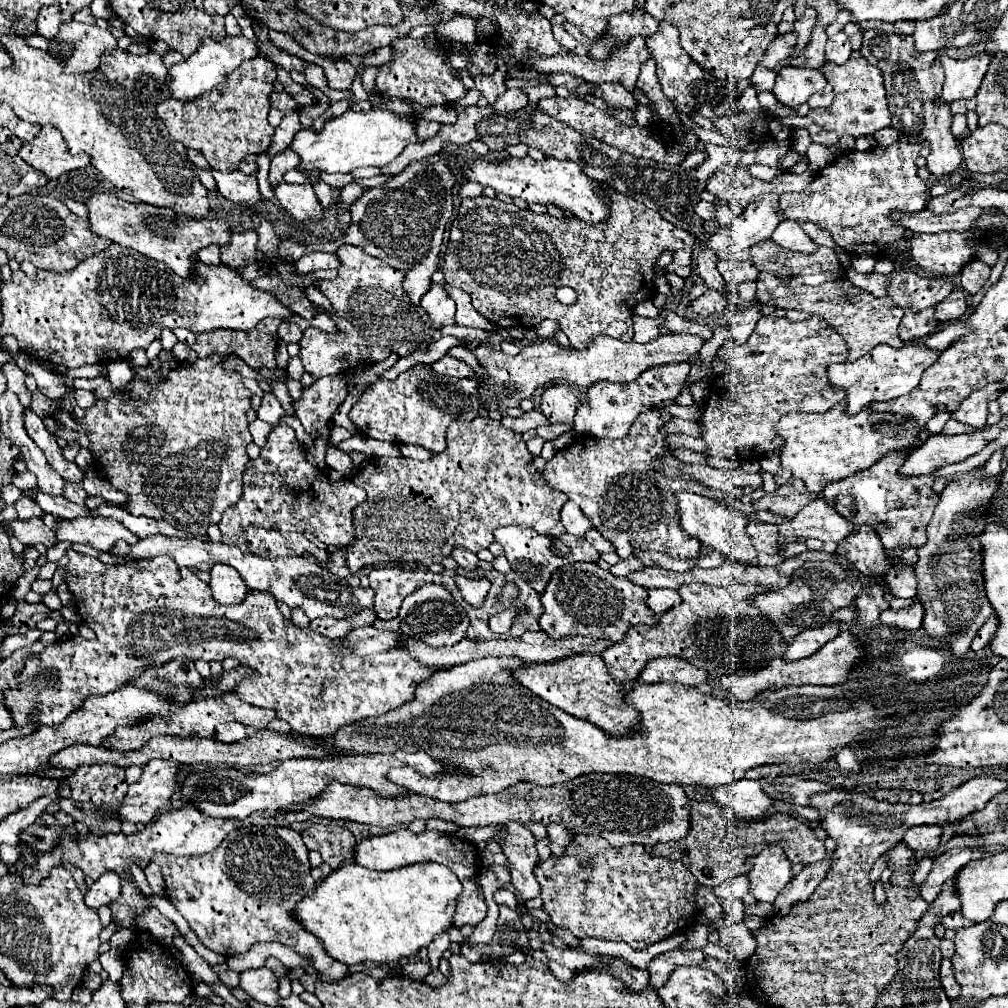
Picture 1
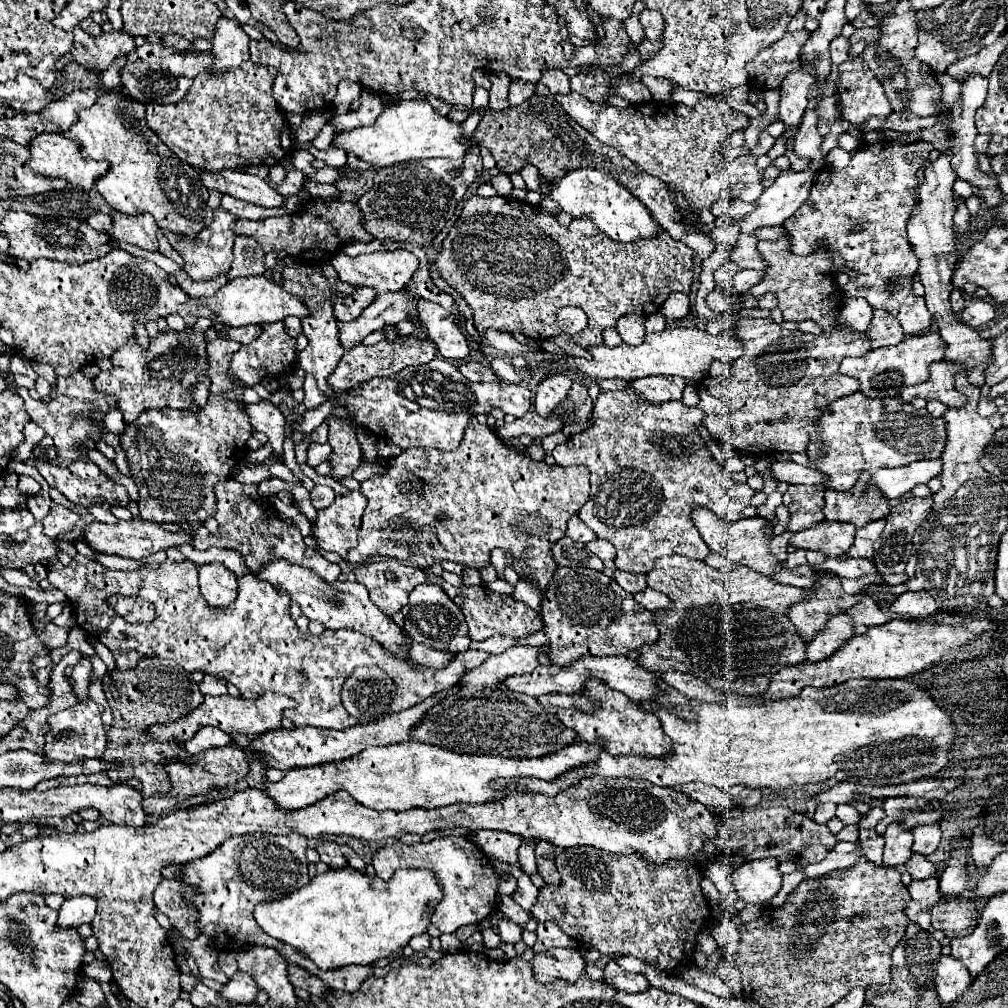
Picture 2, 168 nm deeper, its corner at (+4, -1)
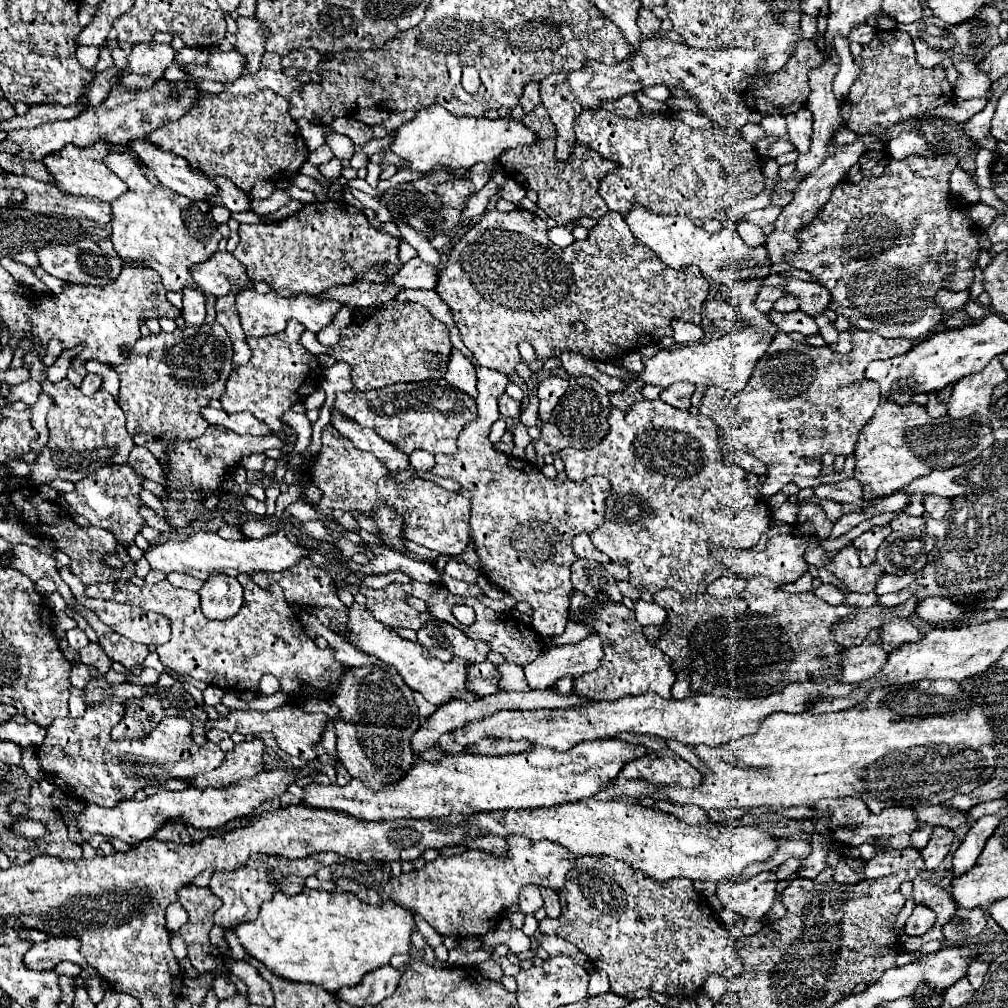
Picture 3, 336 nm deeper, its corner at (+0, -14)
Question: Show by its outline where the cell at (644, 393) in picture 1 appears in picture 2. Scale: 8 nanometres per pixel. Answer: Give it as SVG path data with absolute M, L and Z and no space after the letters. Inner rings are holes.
M655 376L655 378L639 378L629 384L629 388L643 394L649 402L667 402L667 400L679 400L681 392L685 388L687 380L679 376Z

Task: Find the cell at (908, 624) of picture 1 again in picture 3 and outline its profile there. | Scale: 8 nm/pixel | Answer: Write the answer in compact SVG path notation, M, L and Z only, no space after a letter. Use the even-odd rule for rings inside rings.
M927 597L927 599L921 599L917 603L917 607L915 607L915 615L921 621L935 623L935 625L937 623L945 623L945 621L955 621L963 613L965 613L963 607L959 607L953 601L943 599L943 597Z

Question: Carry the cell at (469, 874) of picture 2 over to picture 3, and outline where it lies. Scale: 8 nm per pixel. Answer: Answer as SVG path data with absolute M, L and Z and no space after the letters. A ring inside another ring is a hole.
M519 835L507 839L507 843L511 849L507 857L497 859L485 851L465 851L453 857L437 857L435 861L427 863L427 869L415 869L411 873L393 877L383 891L391 901L415 909L417 915L423 917L443 937L483 937L497 927L501 911L507 905L517 903L523 885L533 883L559 891L567 871L575 867L575 855L563 851L563 847L557 843L535 843Z

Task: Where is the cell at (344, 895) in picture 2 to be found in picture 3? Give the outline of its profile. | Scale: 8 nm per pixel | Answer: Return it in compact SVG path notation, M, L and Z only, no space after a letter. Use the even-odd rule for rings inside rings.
M305 889L295 897L275 895L271 901L261 905L259 917L255 921L235 927L235 933L247 953L265 963L277 975L297 983L321 985L331 993L341 987L357 985L367 971L387 965L393 955L409 953L413 931L417 931L415 913L407 907L401 907L393 901L383 901L381 905L373 907L369 903L359 901L353 893L327 893L315 889Z

